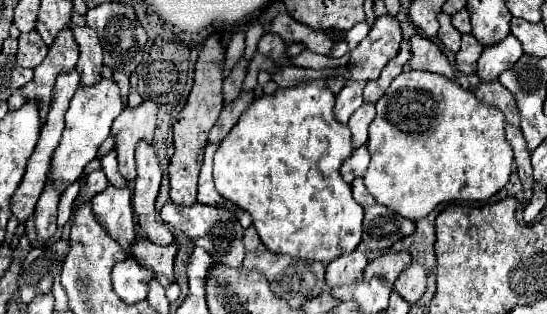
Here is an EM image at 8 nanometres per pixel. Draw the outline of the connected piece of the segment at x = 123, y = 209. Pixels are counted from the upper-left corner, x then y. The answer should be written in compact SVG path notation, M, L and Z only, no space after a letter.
M107 186L105 192L93 196L91 204L93 204L93 214L95 214L97 222L129 254L131 244L135 244L133 216L131 216L131 190Z

